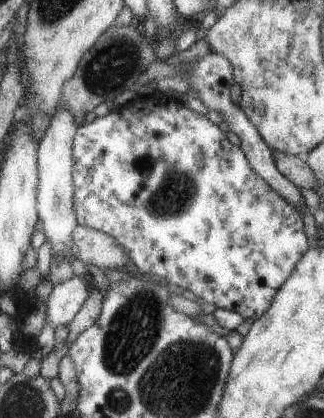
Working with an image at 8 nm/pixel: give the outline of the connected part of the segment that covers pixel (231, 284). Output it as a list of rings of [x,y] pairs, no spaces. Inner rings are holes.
[[[157,90],[149,95],[137,95],[127,104],[112,108],[109,114],[96,117],[89,124],[79,125],[73,136],[71,162],[72,204],[78,226],[93,228],[113,238],[128,257],[133,272],[159,276],[164,284],[179,286],[186,295],[198,302],[236,312],[243,320],[252,321],[261,317],[271,305],[275,292],[294,271],[301,254],[308,250],[307,238],[303,234],[302,214],[249,167],[240,146],[233,146],[226,134],[210,122],[207,116],[188,110],[185,106],[177,106],[175,100],[166,100],[166,96]]]

